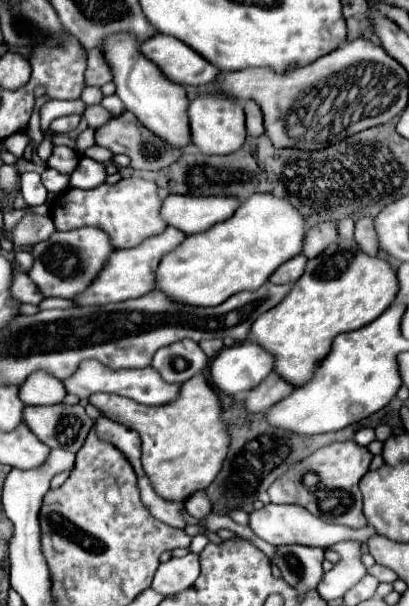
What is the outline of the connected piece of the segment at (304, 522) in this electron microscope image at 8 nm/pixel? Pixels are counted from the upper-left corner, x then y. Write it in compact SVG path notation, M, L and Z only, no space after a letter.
M269 503L259 511L253 511L249 515L249 527L253 529L255 535L265 539L267 543L279 547L279 545L307 545L307 547L321 547L327 549L339 541L357 541L357 543L367 543L377 531L373 527L361 527L361 529L351 529L343 525L331 525L321 521L319 517L311 515L305 507L299 505L275 505Z

